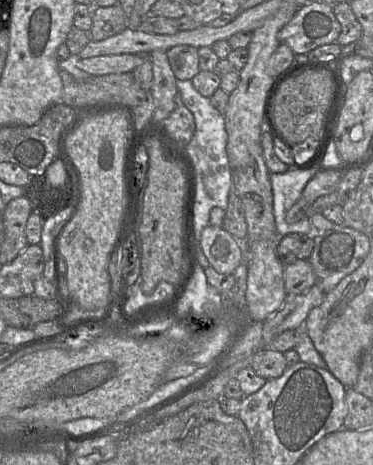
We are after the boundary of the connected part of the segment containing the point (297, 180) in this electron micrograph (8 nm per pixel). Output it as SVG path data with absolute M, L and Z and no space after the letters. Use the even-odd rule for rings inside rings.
M293 167L285 173L271 173L274 216L280 237L290 233L313 235L314 237L316 229L307 215L296 223L288 224L285 214L298 202L307 183L318 170L319 168L298 170Z

